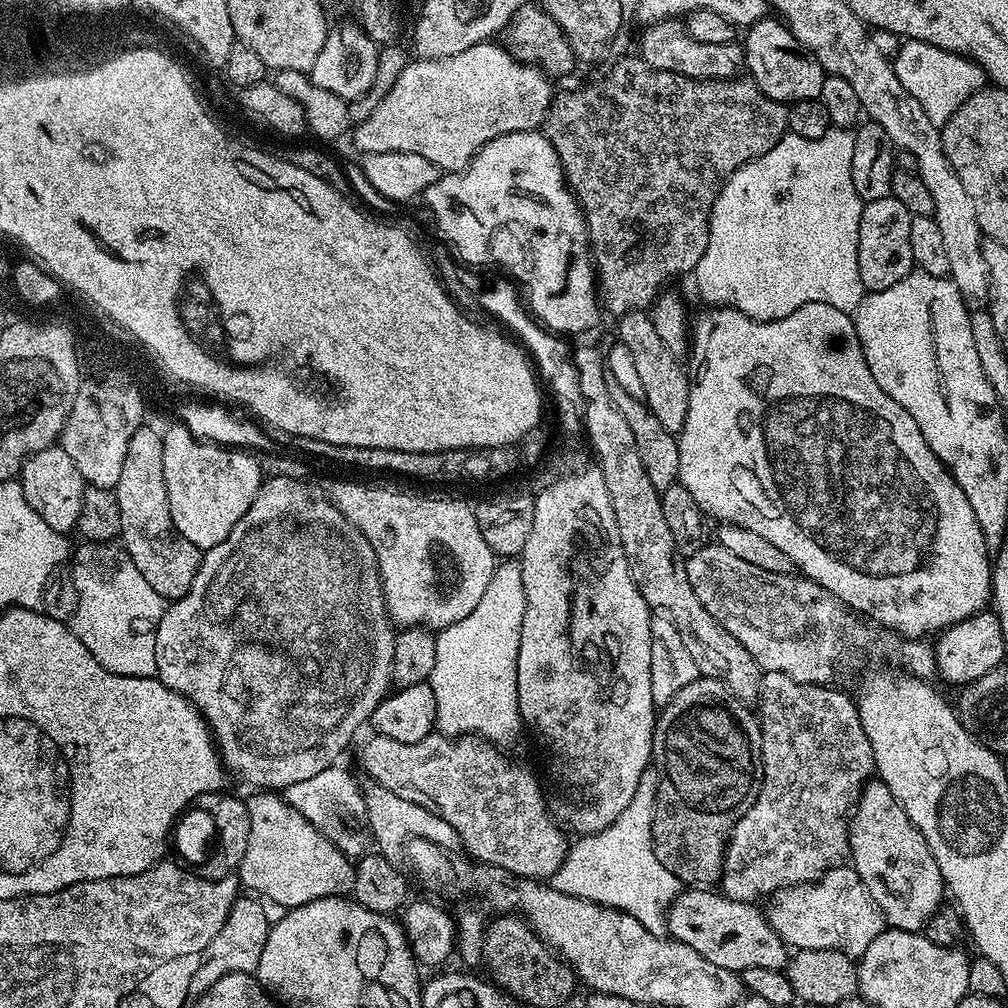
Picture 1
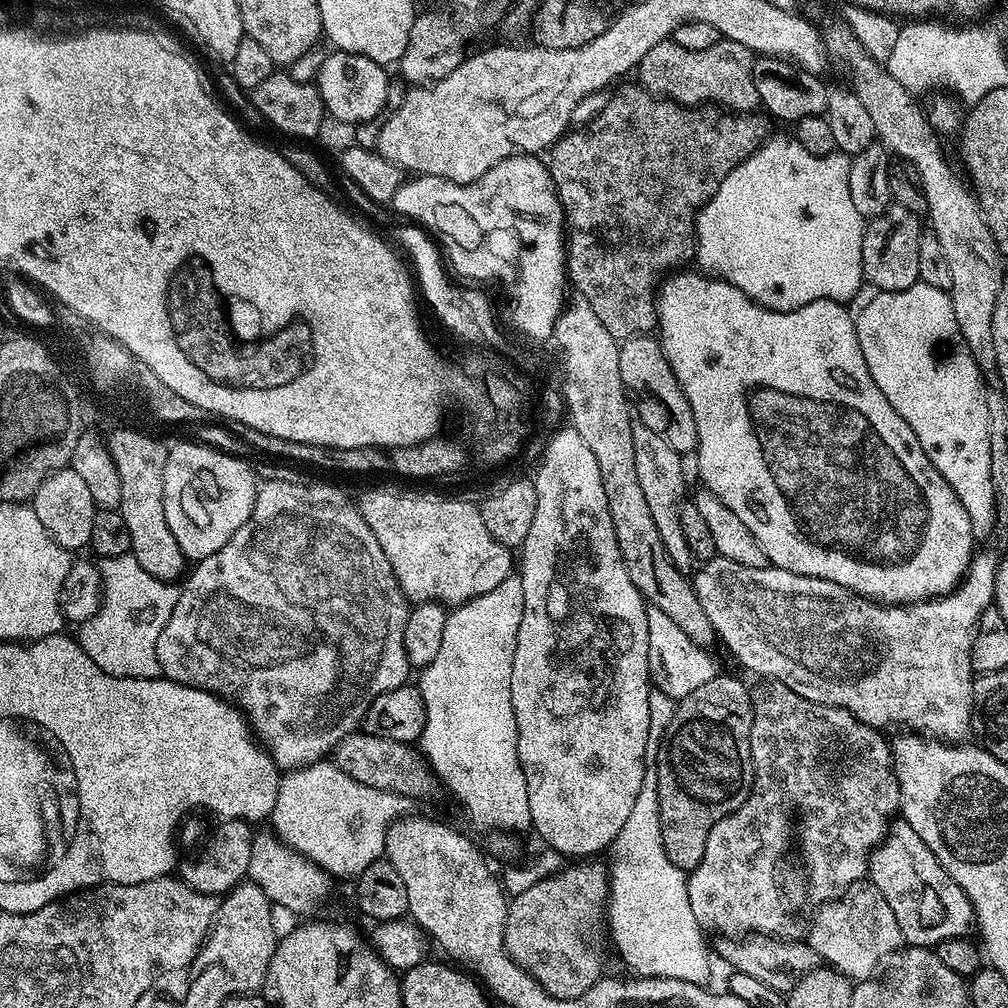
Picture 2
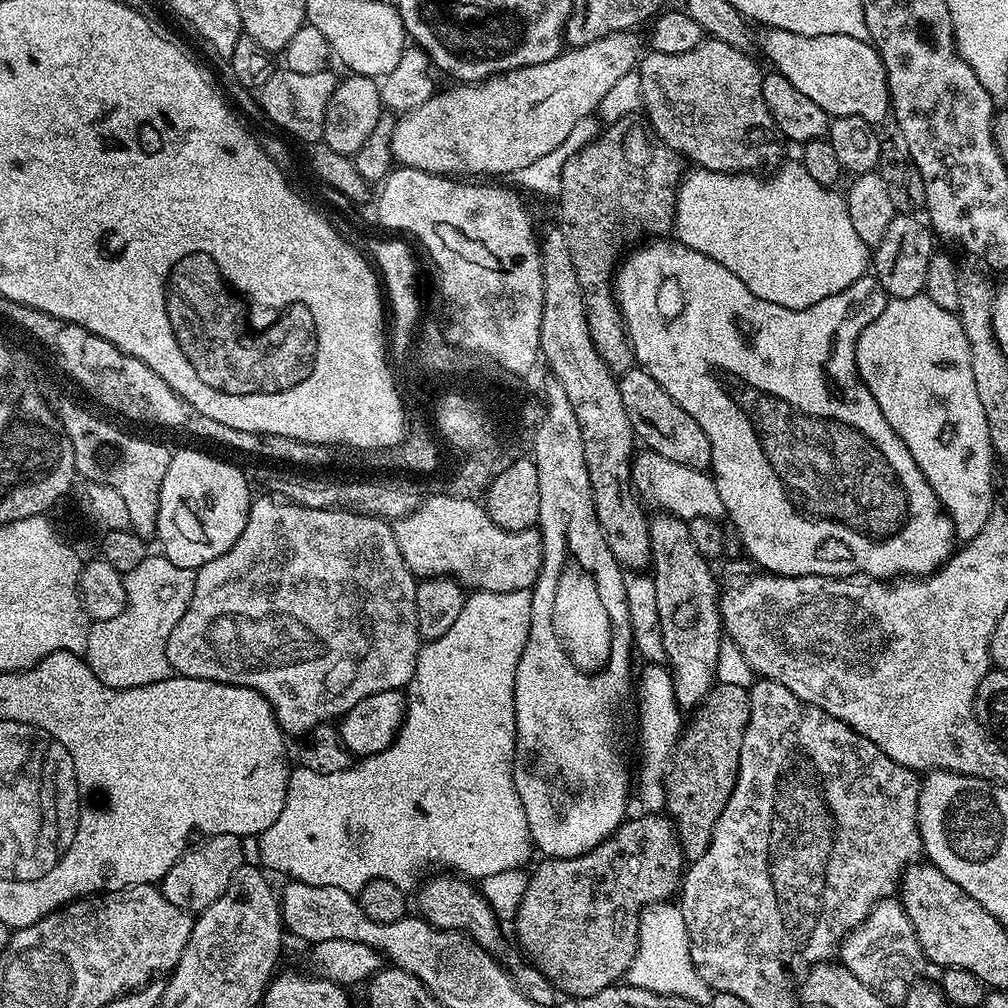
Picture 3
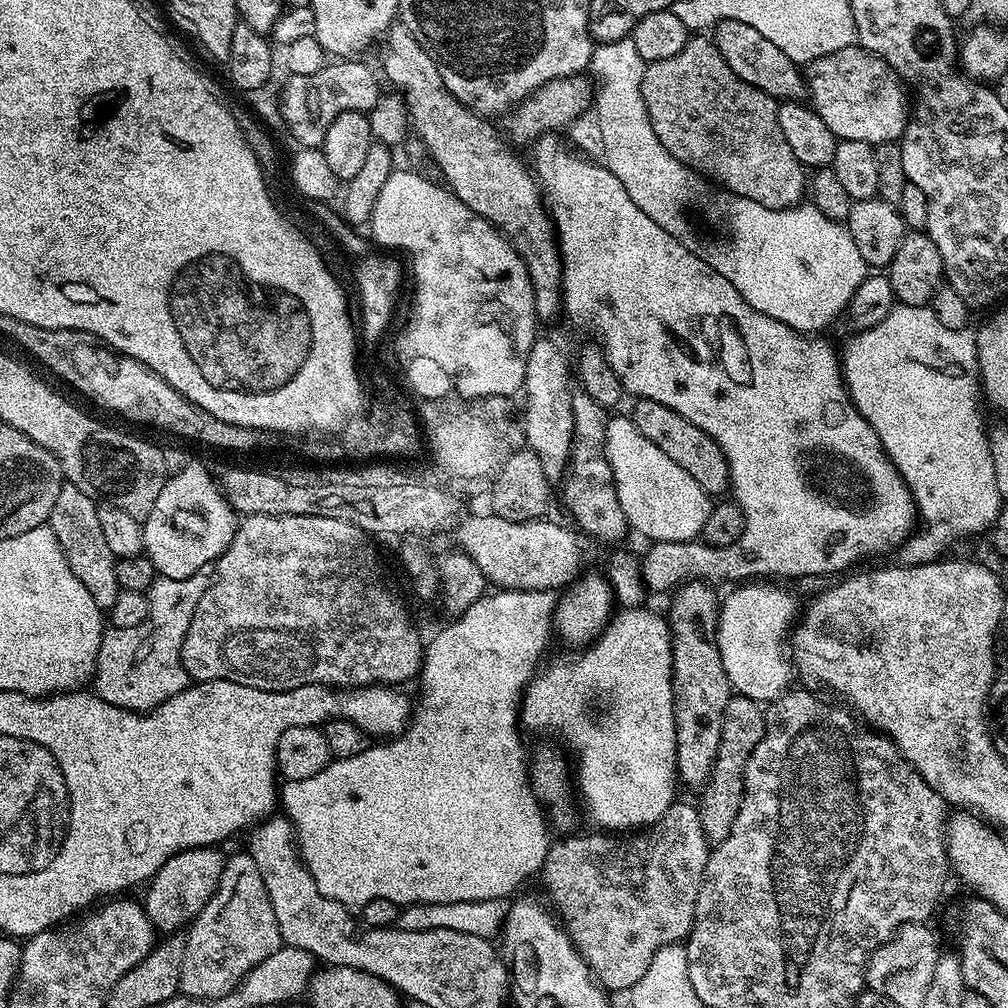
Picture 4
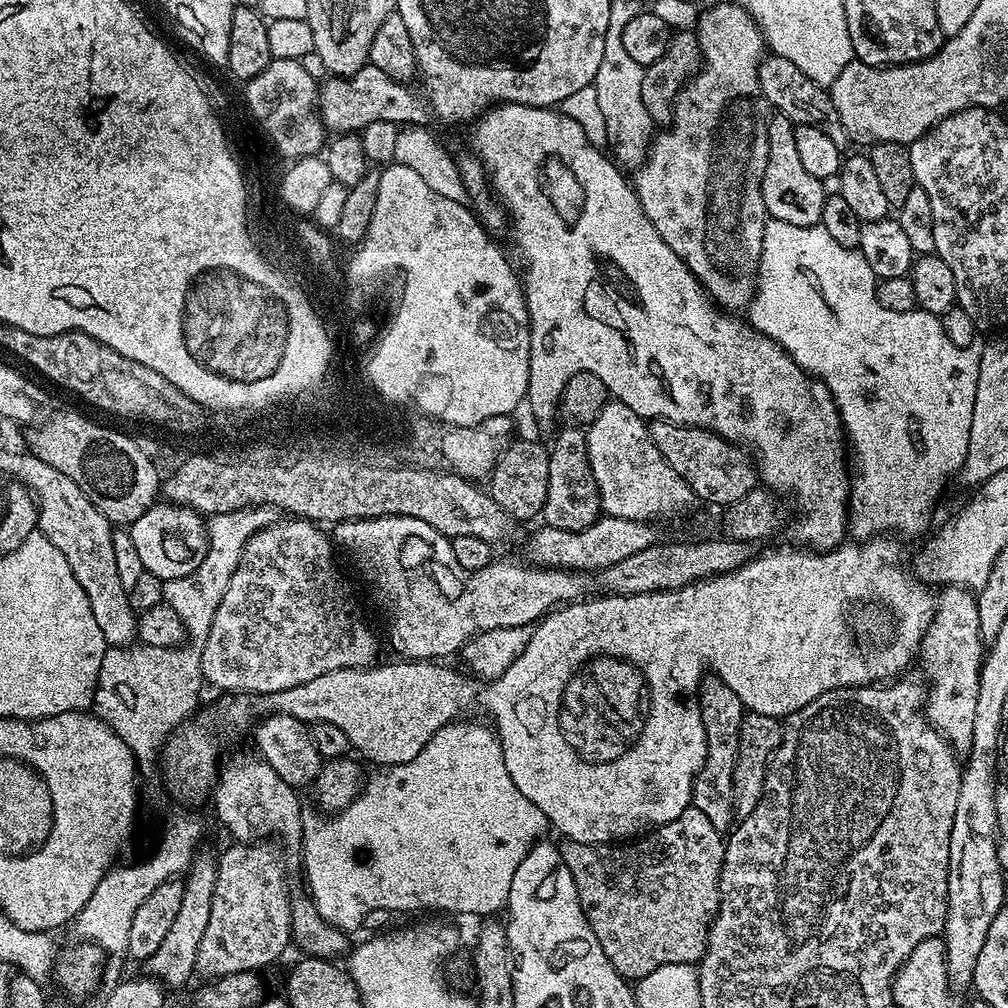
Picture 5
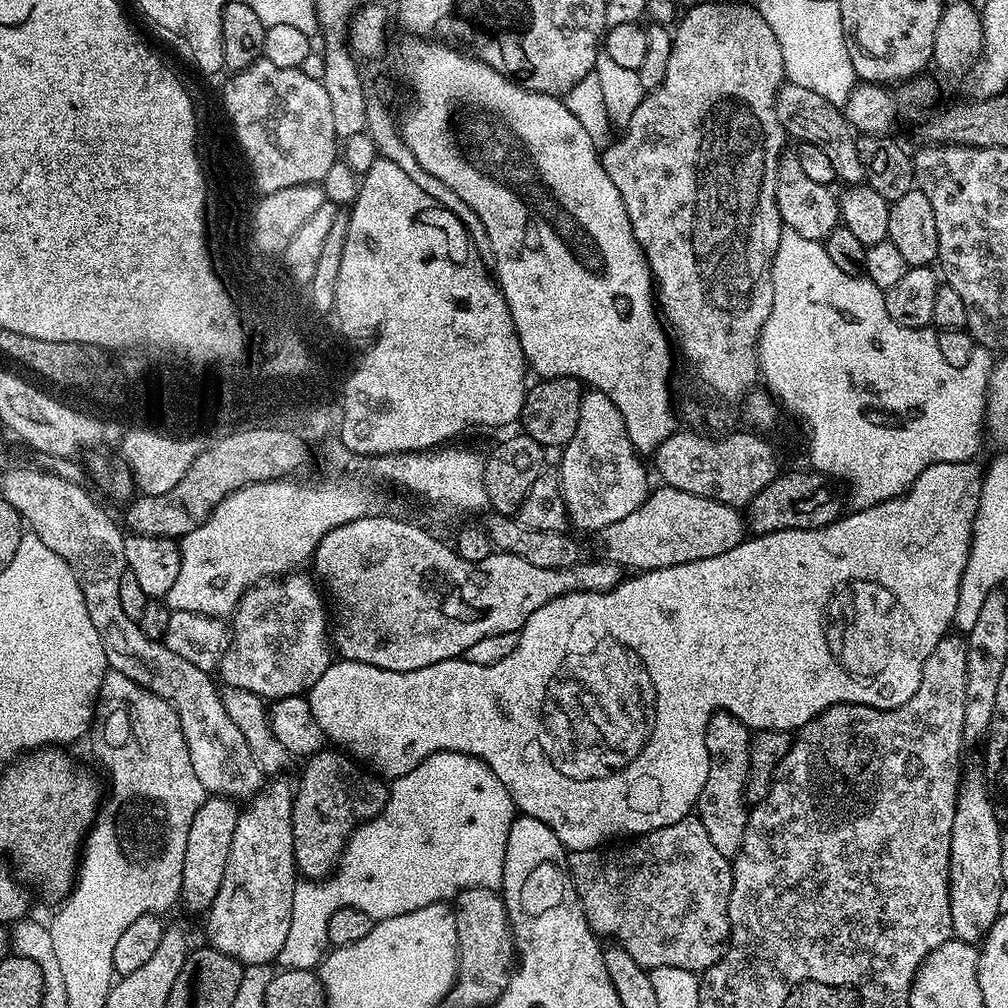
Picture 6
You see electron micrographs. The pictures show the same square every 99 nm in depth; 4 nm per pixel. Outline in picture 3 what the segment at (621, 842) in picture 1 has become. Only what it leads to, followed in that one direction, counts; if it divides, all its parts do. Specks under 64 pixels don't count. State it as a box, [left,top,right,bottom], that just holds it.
[627,662,710,1005]

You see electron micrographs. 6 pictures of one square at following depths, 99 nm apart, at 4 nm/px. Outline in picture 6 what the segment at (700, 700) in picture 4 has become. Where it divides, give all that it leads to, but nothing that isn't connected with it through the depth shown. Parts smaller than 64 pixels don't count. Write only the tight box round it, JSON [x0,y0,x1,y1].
[694,712,753,858]

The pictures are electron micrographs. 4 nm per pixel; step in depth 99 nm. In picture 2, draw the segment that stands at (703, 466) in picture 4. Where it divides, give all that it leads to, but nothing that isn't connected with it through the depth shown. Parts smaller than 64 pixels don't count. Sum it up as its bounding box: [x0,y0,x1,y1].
[618,334,698,454]

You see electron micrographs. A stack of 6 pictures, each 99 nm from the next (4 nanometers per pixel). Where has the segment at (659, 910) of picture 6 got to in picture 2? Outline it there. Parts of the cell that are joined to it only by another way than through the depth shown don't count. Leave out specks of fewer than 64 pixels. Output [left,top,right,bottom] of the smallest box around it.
[504,862,610,1000]

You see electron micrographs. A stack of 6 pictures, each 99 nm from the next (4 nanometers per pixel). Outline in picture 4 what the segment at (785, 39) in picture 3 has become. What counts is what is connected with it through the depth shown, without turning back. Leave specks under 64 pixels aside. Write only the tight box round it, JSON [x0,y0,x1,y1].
[806,46,910,146]

